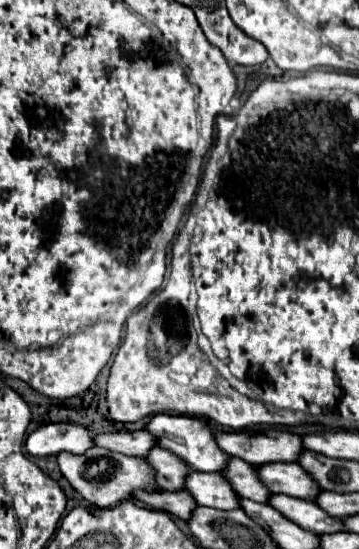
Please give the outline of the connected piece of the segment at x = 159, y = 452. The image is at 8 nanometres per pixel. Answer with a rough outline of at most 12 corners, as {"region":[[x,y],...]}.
{"region":[[154,448],[148,464],[162,490],[184,490],[190,466],[166,448]]}

